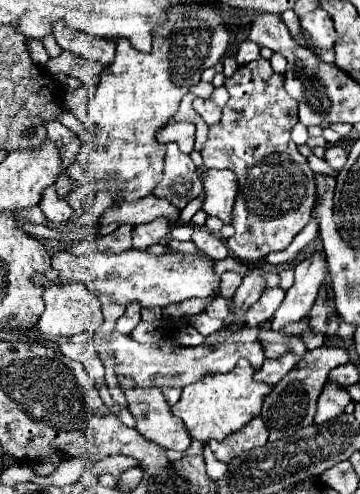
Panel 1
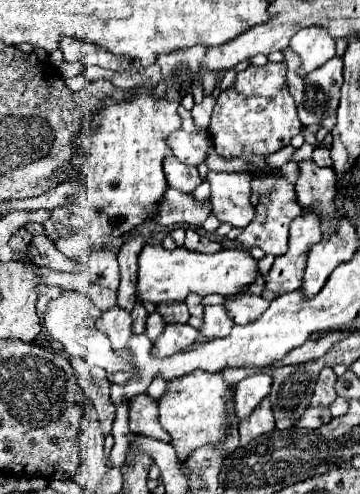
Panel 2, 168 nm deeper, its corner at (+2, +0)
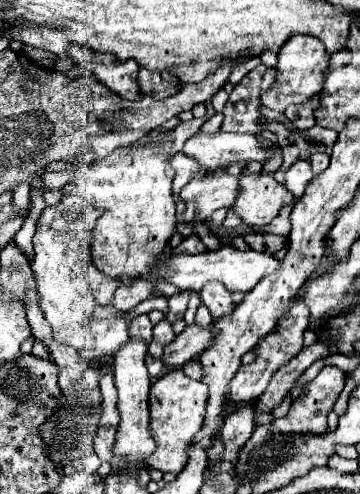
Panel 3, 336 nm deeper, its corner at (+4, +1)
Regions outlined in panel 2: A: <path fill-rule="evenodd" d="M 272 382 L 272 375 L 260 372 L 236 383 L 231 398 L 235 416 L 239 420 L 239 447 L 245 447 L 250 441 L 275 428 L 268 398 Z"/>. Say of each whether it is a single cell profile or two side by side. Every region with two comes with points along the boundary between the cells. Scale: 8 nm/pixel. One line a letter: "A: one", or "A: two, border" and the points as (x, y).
A: two, border (267, 397), (246, 418), (239, 422)

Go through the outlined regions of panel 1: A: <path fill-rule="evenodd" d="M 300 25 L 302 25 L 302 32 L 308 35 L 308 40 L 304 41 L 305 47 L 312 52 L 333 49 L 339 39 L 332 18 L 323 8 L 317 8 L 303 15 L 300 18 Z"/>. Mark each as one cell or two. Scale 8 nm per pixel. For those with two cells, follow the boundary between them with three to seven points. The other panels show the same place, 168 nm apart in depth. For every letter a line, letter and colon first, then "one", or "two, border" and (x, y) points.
A: one

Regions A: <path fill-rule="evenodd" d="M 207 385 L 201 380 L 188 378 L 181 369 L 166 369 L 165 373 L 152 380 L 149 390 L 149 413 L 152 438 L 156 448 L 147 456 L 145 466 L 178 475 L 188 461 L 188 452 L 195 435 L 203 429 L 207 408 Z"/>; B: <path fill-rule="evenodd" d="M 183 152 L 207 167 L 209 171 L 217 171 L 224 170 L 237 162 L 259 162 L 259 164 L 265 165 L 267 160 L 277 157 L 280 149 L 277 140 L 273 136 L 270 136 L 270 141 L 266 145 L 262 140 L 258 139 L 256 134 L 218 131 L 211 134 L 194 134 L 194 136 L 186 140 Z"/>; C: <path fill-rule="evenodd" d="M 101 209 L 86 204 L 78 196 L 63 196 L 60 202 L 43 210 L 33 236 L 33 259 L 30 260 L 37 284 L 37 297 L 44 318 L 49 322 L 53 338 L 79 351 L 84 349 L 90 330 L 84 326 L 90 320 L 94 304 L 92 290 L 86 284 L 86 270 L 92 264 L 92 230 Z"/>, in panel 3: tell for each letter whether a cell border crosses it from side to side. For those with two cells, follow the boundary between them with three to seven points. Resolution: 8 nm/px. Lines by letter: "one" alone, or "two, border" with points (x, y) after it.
A: one
B: one
C: one

